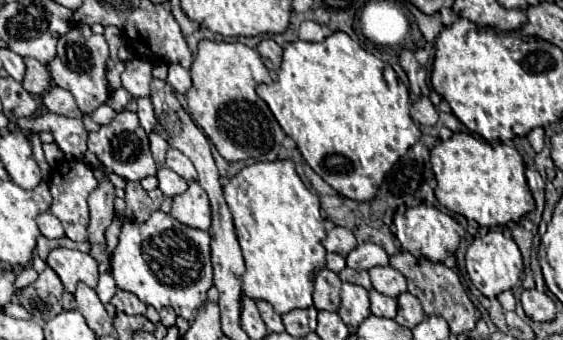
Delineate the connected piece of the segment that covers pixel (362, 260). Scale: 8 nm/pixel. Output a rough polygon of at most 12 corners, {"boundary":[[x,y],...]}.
{"boundary":[[363,242],[347,254],[347,266],[369,270],[389,264],[387,252]]}

